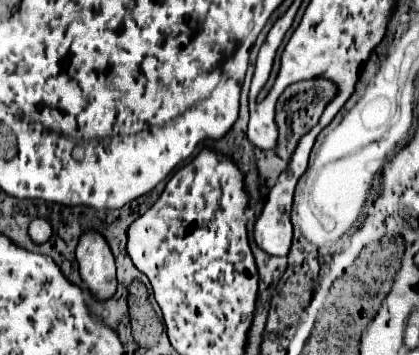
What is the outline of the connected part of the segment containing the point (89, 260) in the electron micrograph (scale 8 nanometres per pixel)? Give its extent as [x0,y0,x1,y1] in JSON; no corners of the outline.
[77,232,117,300]

